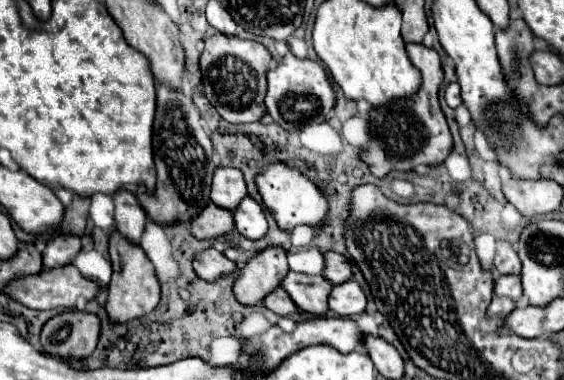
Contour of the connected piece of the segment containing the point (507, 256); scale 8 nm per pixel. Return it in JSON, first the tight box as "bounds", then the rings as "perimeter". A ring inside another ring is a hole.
{"bounds":[495,242,521,274],"perimeter":[[[497,242],[497,256],[495,256],[495,268],[501,274],[521,274],[521,262],[517,252],[509,242]]]}

